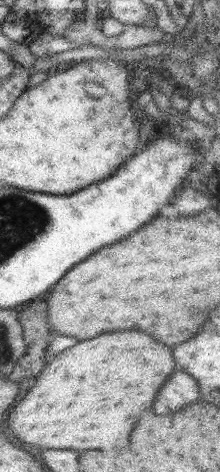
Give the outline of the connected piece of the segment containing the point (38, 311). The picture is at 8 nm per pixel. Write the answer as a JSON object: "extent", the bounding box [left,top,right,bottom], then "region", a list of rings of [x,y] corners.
{"extent":[17,302,51,375],"region":[[[35,302],[33,305],[29,303],[26,309],[19,311],[19,315],[17,315],[26,345],[26,352],[20,363],[26,367],[31,367],[29,375],[37,375],[41,371],[41,365],[43,365],[41,355],[44,355],[49,337],[51,337],[46,310],[44,302]]]}

